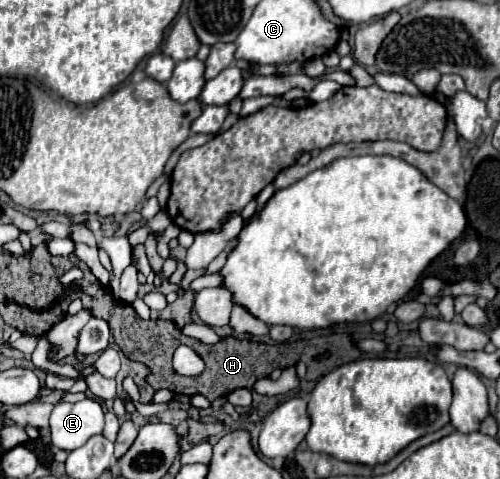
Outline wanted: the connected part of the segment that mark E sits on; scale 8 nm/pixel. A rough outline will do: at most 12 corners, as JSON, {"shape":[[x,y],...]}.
{"shape":[[95,399],[57,403],[53,445],[73,451],[103,431]]}

